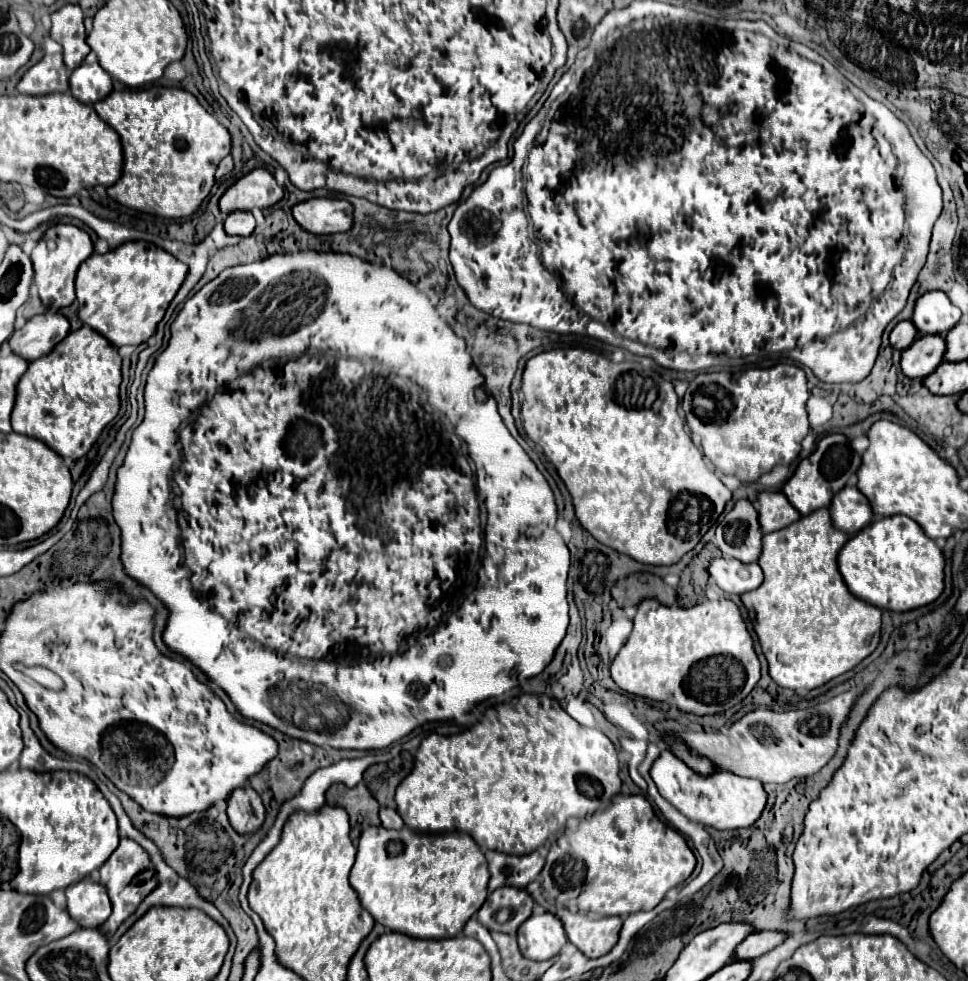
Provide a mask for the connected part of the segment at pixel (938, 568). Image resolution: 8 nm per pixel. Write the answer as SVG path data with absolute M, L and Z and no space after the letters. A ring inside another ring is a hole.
M907 516L879 518L851 536L837 556L849 592L881 610L907 612L925 606L943 592L943 552Z

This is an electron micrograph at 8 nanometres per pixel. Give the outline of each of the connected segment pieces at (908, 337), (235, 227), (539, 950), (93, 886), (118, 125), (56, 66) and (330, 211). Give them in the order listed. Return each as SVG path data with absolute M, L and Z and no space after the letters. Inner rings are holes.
M903 320L899 322L893 330L891 330L891 336L889 336L889 342L895 350L905 350L913 340L915 340L915 334L917 330L913 328L913 322L911 320Z
M237 210L227 214L225 218L225 232L229 236L249 236L255 228L255 218L247 210Z
M549 912L531 914L529 920L521 924L517 940L521 954L529 960L549 960L567 944L561 920Z
M83 878L77 884L65 888L65 896L67 912L81 928L97 928L111 914L111 900L107 890L89 878Z
M151 86L111 92L93 108L119 134L123 144L123 174L107 188L107 194L119 204L147 214L165 218L193 214L211 192L217 164L231 150L229 132L197 98L183 88Z
M61 54L43 56L25 72L25 76L17 84L17 90L31 96L69 92L69 70L65 68Z
M311 198L295 204L291 214L311 234L335 234L351 228L353 206L347 200Z

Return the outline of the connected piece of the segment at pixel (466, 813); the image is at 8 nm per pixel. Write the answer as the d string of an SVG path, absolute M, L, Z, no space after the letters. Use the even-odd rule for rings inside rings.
M523 693L519 696L503 702L503 704L494 704L489 706L479 724L466 728L462 732L452 735L430 734L421 742L419 752L415 756L415 766L409 776L403 778L403 782L397 788L395 802L397 802L397 812L403 818L403 822L415 830L415 832L465 832L469 834L483 850L501 850L501 852L533 852L535 848L543 846L543 842L549 838L549 834L557 832L567 818L577 816L589 816L609 804L609 800L621 792L621 778L619 778L619 758L615 752L613 742L597 728L589 728L573 720L557 700L549 698L544 694Z

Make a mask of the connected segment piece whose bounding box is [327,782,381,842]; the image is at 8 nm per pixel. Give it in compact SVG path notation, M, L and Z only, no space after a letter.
M361 782L357 788L349 790L343 784L333 784L327 790L327 804L341 806L347 810L351 818L351 838L357 842L359 834L367 826L379 826L379 804L367 790L367 786Z

